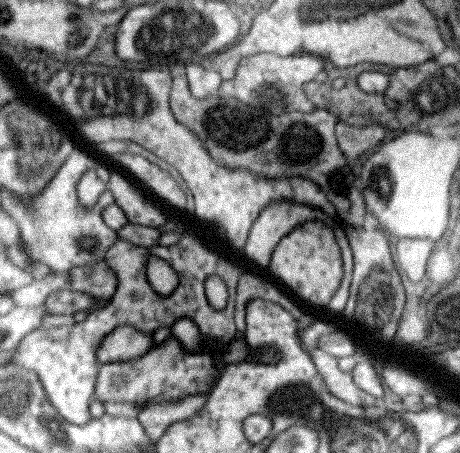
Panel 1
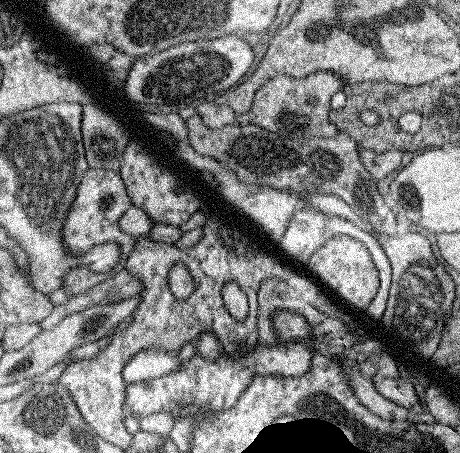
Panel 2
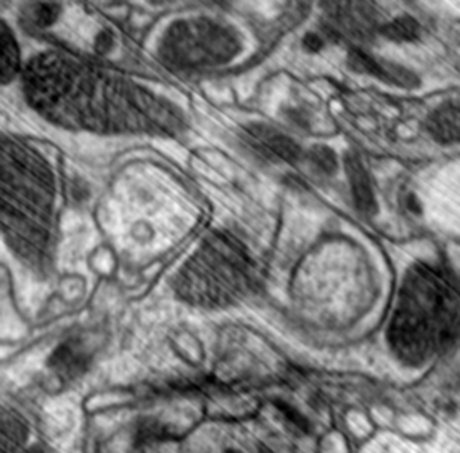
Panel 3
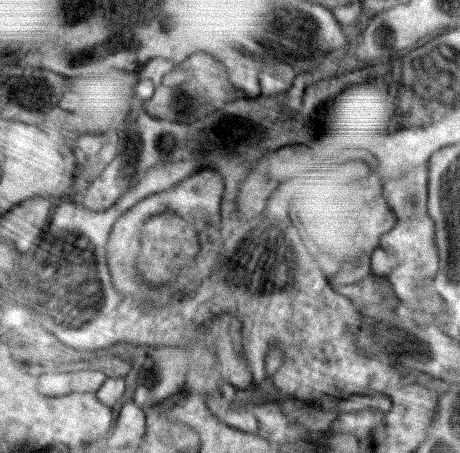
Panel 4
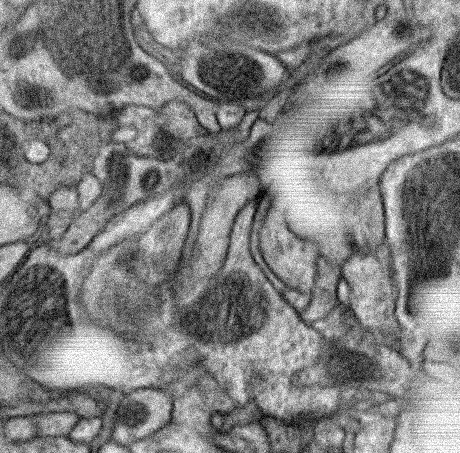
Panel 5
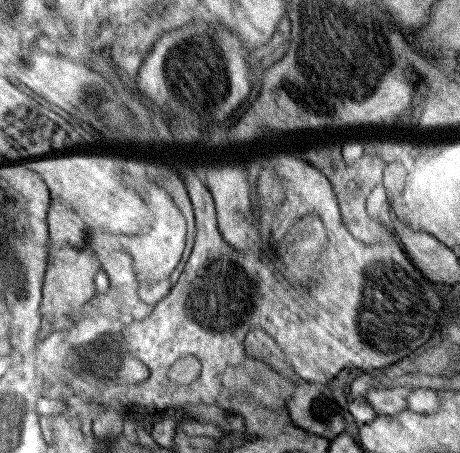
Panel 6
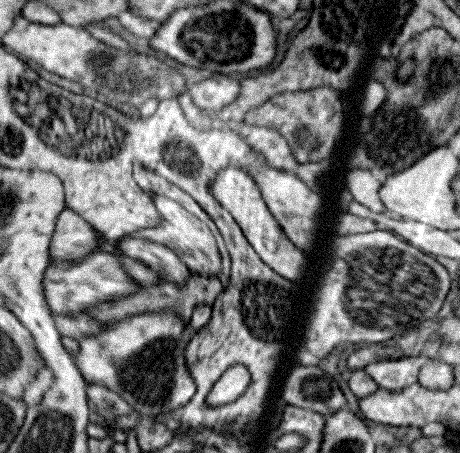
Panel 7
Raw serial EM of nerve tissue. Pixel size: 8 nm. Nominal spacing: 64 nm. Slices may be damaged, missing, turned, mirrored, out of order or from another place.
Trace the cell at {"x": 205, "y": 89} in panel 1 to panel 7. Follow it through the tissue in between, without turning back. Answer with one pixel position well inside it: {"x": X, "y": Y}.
{"x": 217, "y": 93}

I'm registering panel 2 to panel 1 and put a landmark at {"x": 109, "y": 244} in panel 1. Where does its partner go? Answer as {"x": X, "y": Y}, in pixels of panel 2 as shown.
{"x": 128, "y": 253}

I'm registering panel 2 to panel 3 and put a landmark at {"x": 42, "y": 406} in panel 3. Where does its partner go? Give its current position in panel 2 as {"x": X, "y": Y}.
{"x": 81, "y": 377}

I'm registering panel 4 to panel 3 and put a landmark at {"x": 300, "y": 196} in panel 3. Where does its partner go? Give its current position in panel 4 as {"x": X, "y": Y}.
{"x": 197, "y": 185}

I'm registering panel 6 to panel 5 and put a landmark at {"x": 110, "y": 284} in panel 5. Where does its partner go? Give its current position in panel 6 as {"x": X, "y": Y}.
{"x": 316, "y": 256}

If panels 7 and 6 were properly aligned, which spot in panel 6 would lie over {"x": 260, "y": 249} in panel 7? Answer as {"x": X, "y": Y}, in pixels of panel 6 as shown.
{"x": 227, "y": 227}

